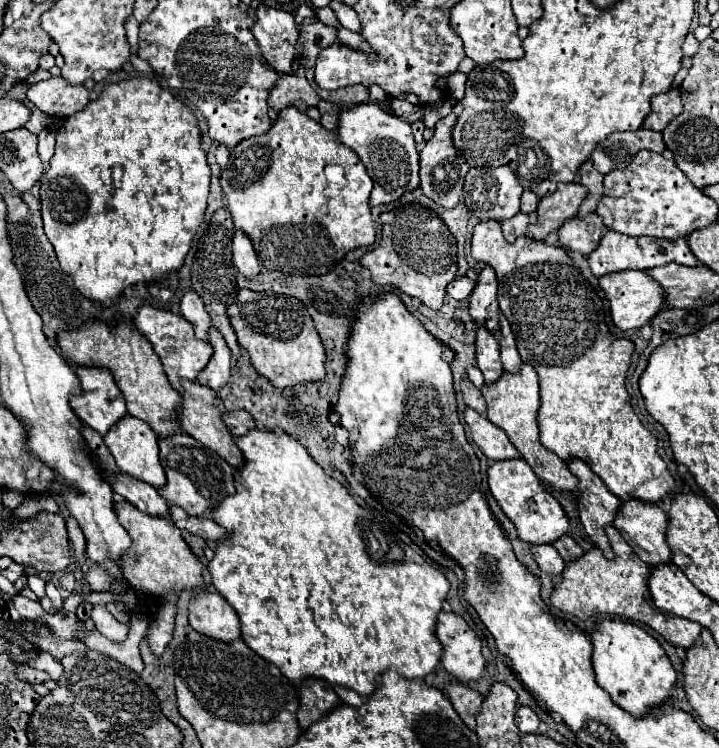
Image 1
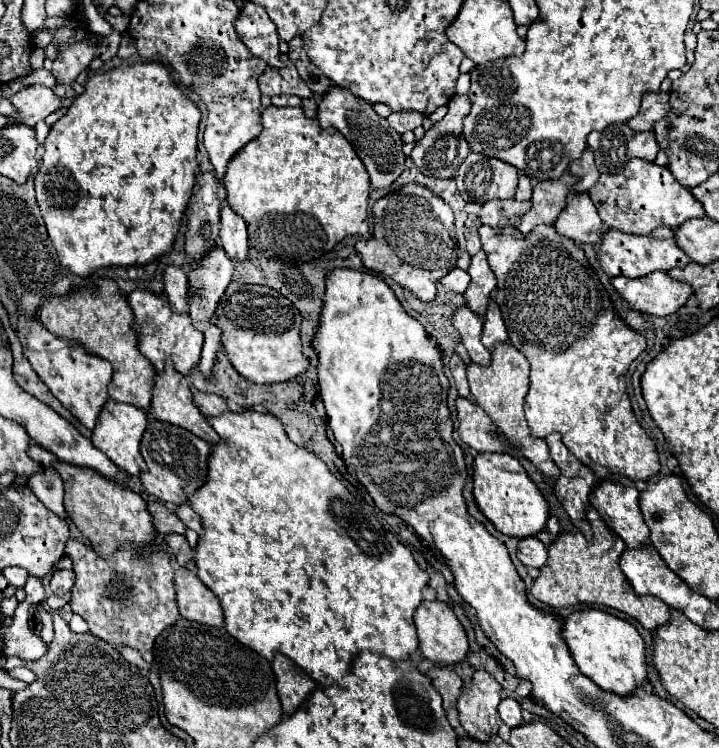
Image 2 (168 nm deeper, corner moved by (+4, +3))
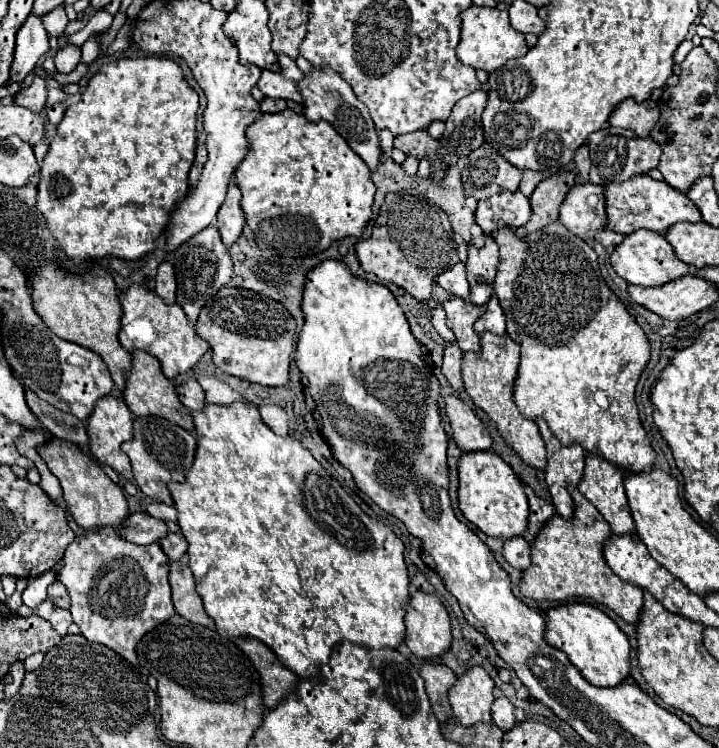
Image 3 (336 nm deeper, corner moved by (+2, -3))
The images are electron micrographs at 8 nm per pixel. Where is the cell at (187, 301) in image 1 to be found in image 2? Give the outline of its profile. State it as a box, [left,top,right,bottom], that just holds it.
[163,267,187,313]

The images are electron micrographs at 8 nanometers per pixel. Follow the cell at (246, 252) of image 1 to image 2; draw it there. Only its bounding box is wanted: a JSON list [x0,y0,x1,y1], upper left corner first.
[219,203,247,261]

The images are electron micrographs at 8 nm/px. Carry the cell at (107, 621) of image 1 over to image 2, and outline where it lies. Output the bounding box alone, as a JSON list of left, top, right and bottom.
[65,539,181,663]

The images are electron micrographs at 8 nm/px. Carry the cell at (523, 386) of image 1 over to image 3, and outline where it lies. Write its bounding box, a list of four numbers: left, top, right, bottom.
[463,333,547,469]

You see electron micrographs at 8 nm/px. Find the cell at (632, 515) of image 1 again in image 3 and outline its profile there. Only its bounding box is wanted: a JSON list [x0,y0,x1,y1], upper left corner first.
[579,455,635,535]

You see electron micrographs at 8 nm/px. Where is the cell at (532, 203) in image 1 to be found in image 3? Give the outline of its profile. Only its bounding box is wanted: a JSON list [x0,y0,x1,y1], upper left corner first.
[519,171,545,197]

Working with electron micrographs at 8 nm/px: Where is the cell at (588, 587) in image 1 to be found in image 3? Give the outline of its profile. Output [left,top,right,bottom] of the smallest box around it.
[519,485,643,625]

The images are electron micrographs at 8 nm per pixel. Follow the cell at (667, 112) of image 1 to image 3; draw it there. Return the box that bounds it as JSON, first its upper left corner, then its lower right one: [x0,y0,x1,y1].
[609,99,661,137]

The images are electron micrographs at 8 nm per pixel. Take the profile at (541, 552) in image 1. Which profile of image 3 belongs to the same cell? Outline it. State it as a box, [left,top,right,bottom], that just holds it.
[503,537,531,571]

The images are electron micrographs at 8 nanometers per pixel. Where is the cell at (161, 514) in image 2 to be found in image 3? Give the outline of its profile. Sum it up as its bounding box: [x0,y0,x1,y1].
[119,511,169,545]

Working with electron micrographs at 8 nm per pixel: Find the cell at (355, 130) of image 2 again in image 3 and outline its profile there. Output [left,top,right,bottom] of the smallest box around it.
[299,69,381,171]

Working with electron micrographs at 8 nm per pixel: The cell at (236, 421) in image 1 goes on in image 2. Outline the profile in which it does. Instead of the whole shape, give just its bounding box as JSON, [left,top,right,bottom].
[193,391,229,417]

